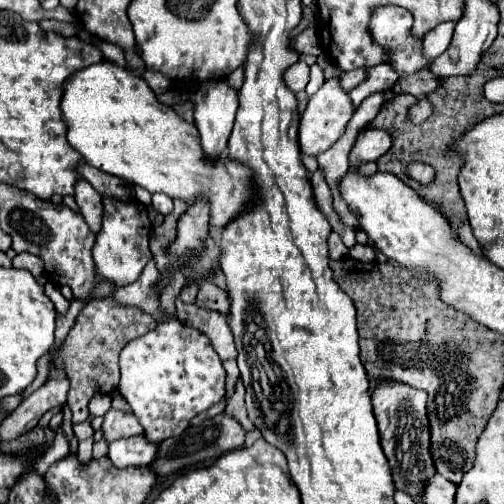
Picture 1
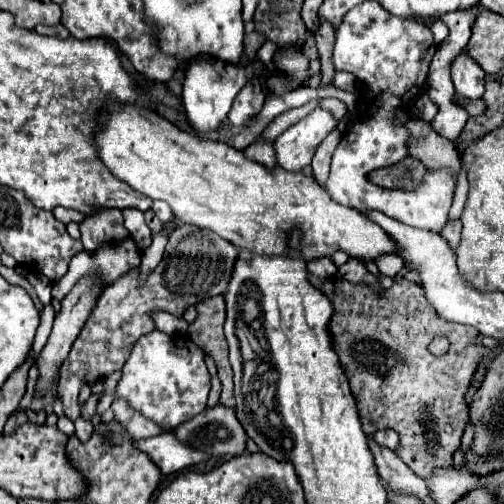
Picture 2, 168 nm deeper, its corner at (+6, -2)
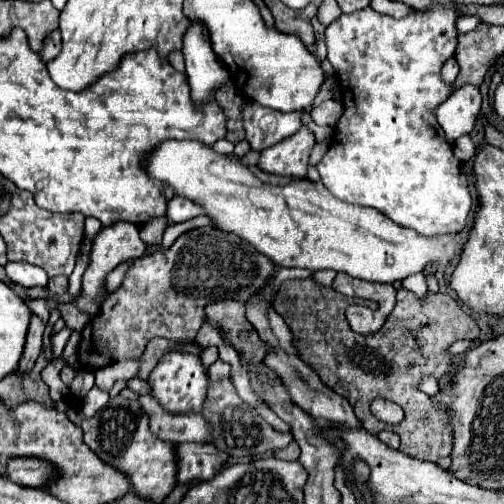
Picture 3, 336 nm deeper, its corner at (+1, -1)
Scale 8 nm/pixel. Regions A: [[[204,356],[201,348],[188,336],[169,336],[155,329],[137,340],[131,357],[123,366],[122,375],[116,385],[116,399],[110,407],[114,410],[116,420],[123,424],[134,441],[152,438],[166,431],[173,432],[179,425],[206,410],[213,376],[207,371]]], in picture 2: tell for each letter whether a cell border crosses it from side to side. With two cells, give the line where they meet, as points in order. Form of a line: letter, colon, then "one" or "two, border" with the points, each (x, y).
A: two, border (116, 399), (122, 397), (129, 405), (166, 430)

